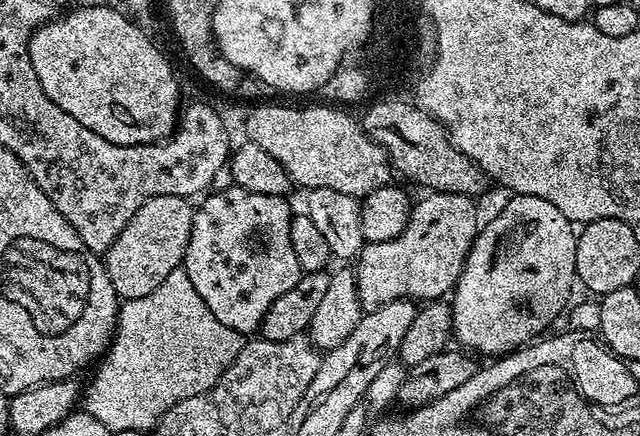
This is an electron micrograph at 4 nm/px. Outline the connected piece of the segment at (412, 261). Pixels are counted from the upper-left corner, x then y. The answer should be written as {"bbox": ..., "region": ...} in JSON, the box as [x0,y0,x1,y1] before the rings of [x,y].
{"bbox":[354,192,478,312],"region":[[[428,192],[423,196],[425,198],[421,202],[419,199],[413,205],[410,220],[398,237],[385,242],[369,242],[360,251],[360,257],[354,266],[354,273],[360,304],[365,311],[375,312],[380,306],[390,304],[399,298],[440,300],[455,291],[456,282],[462,276],[464,265],[470,256],[470,250],[478,233],[476,206],[472,203],[475,201],[466,194]]]}

